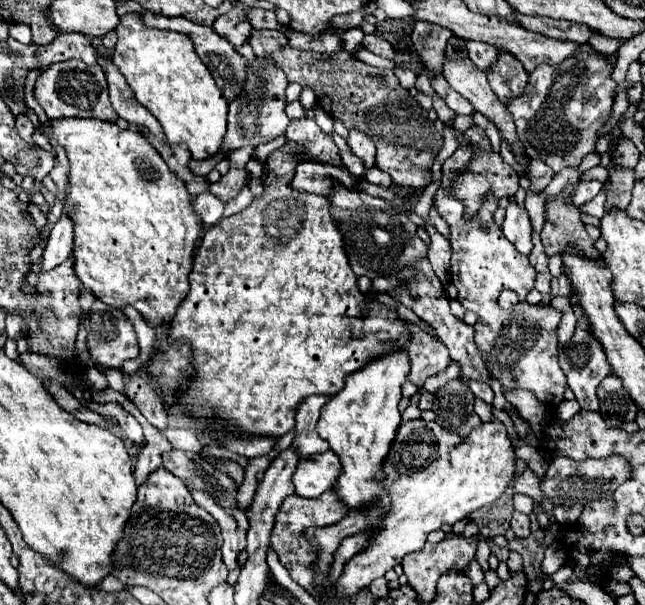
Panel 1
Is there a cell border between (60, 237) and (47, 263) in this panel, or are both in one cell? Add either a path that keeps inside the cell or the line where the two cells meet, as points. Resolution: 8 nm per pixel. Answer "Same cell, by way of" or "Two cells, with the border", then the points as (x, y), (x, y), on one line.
Same cell, by way of (55, 249)

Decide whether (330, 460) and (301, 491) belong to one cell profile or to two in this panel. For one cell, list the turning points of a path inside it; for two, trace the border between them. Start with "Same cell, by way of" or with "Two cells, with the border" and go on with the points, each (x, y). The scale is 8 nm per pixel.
Same cell, by way of (301, 487)

